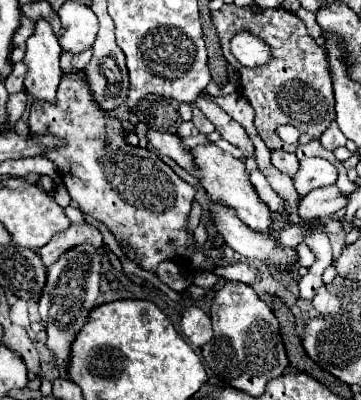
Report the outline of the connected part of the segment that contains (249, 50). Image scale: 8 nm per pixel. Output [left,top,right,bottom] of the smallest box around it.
[231,30,271,68]

